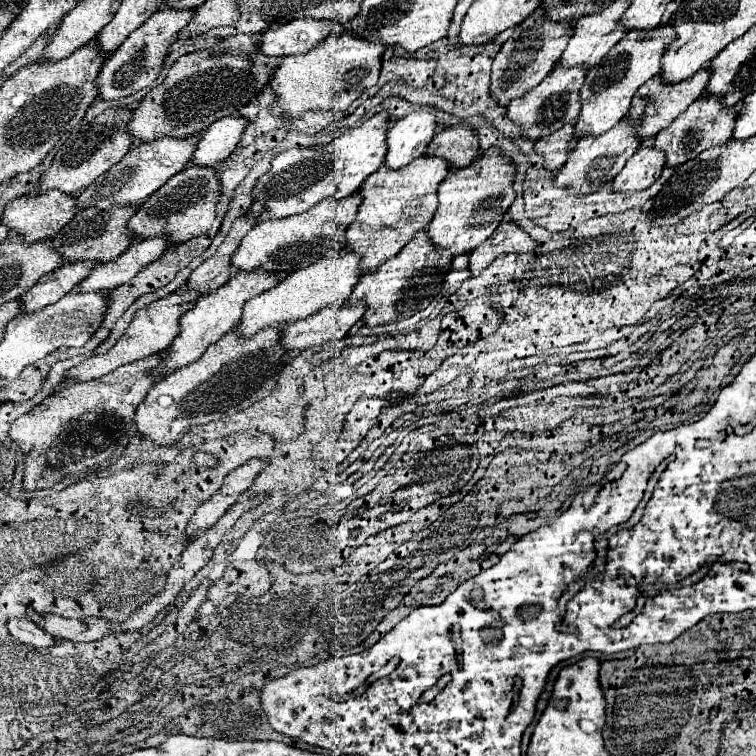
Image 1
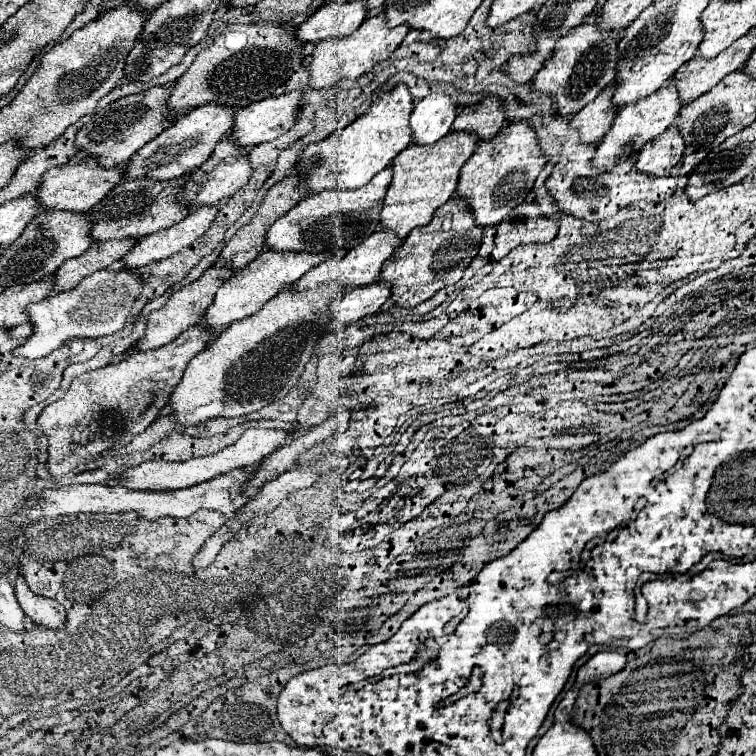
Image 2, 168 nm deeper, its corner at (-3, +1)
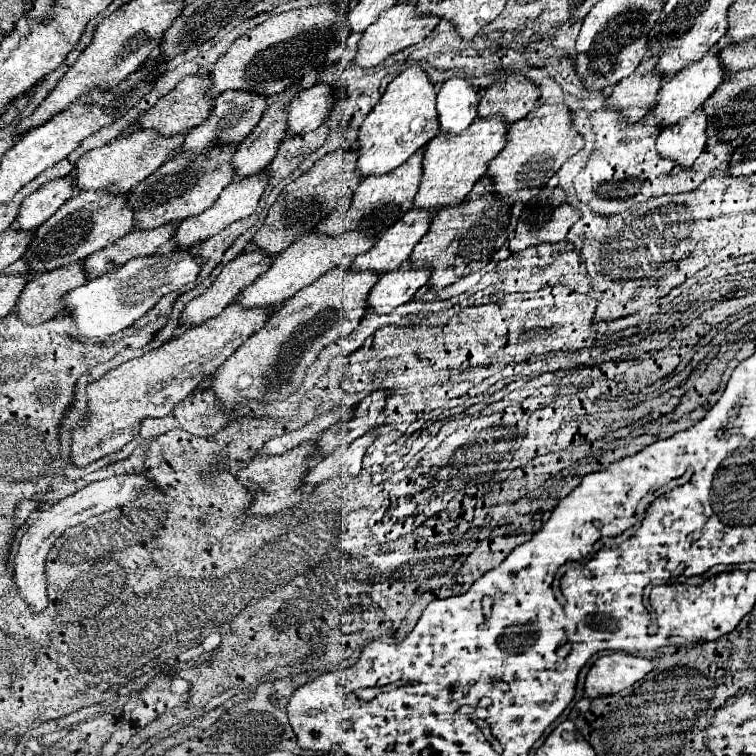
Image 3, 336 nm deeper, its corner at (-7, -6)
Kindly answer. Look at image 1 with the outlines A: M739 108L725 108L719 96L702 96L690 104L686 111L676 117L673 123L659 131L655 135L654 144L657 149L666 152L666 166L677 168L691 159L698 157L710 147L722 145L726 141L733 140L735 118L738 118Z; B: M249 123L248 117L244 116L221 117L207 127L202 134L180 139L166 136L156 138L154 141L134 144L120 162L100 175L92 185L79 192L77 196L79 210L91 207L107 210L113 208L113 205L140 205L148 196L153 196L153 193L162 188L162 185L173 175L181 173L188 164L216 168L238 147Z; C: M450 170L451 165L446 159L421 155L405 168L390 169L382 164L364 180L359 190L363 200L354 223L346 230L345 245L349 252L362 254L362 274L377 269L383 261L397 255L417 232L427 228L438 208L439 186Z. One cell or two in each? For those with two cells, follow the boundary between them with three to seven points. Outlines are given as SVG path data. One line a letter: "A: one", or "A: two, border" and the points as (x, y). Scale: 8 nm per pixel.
A: one
B: two, border (201, 134), (189, 159), (189, 163)
C: one

